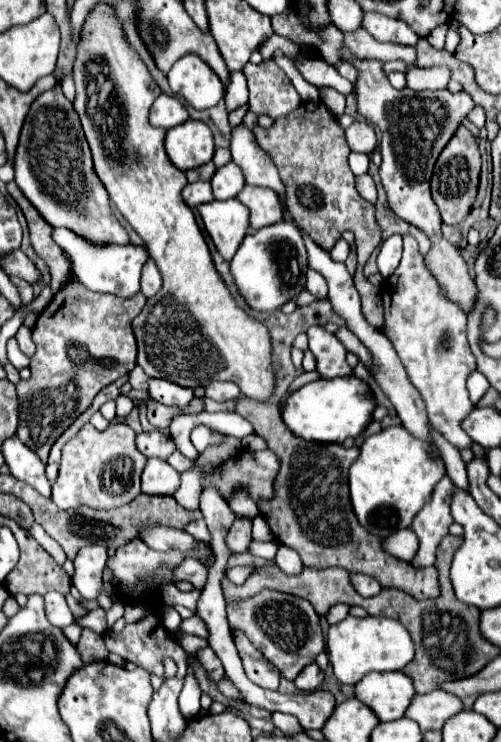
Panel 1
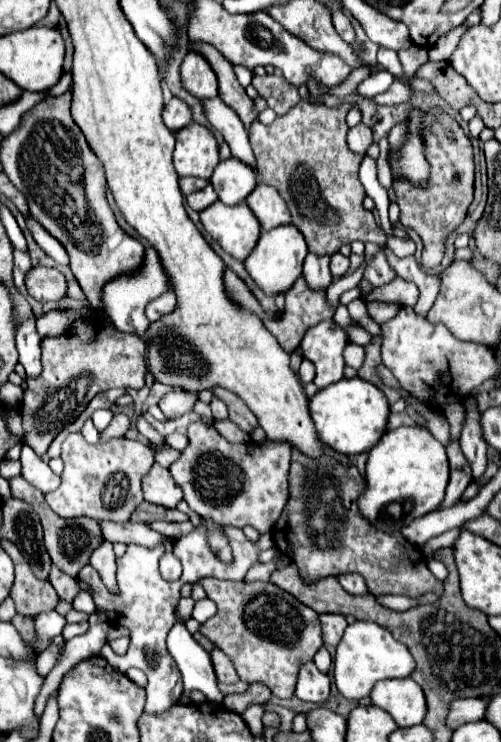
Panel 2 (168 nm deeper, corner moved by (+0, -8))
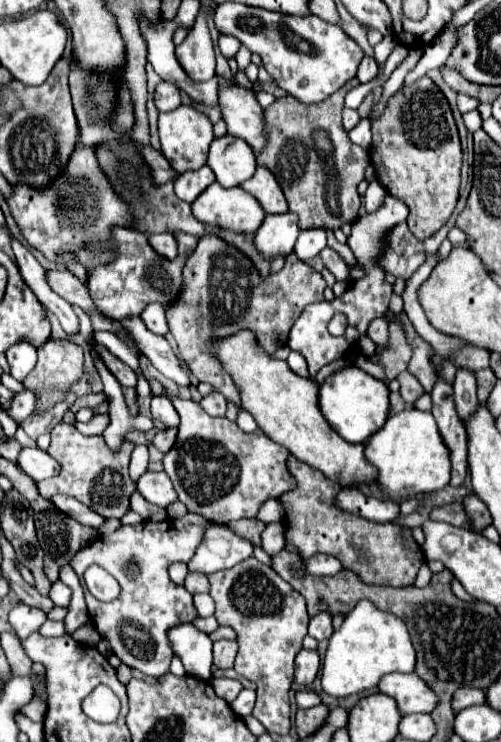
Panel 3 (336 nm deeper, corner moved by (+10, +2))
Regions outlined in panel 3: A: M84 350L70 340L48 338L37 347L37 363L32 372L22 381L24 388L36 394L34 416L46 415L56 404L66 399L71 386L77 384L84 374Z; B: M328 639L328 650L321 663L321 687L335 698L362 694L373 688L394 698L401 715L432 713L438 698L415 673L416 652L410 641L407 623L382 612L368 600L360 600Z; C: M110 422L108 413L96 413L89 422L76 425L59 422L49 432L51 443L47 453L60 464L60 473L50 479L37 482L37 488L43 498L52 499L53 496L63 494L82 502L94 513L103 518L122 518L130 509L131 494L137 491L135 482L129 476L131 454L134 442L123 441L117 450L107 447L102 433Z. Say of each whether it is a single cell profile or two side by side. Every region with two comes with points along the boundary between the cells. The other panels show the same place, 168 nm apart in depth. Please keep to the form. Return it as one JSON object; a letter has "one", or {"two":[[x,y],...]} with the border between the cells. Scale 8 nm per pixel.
{"A":"one","B":{"two":[[414,672],[394,671],[387,673],[377,683],[376,687]]},"C":{"two":[[75,425],[84,435],[100,435]]}}

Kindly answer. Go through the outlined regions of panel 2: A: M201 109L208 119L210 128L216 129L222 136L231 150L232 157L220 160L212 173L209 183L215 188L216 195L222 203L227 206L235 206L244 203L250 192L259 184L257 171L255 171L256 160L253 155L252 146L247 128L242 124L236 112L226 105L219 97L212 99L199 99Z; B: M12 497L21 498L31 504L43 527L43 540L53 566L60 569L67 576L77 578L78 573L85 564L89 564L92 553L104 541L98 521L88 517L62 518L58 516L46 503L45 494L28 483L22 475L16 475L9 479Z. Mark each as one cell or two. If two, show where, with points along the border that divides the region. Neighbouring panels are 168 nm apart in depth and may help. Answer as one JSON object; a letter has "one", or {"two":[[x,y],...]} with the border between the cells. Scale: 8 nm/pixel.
{"A":{"two":[[232,157],[244,161],[254,169]]},"B":"one"}

